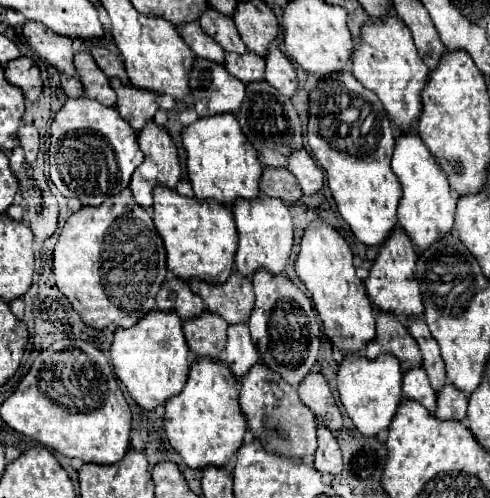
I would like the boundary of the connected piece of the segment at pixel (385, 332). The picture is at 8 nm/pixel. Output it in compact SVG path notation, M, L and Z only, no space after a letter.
M374 308L374 312L376 312L376 338L366 344L364 348L366 352L362 354L366 358L376 358L384 352L390 352L402 362L404 370L422 364L418 344L410 336L406 326L398 320L398 316L380 308Z

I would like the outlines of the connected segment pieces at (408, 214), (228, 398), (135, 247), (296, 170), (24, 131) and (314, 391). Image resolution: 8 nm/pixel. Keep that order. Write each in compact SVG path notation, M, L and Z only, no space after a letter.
M402 130L396 136L396 146L392 154L392 170L400 180L402 198L398 204L398 224L408 232L410 240L420 248L428 248L428 244L436 242L440 234L450 232L454 226L454 208L456 198L452 196L448 178L444 176L440 164L426 148L418 132Z
M196 358L190 368L184 390L168 398L166 412L164 412L164 430L166 430L168 442L172 444L172 448L182 456L182 460L190 468L204 468L208 464L226 466L232 454L240 448L244 440L244 432L246 432L246 418L238 404L238 390L240 390L238 378L232 376L232 370L226 362L214 360L214 358Z
M128 188L118 196L110 196L110 202L104 202L102 206L84 206L74 212L66 220L54 248L56 286L70 300L82 320L98 330L106 328L108 324L114 324L116 328L130 328L136 324L136 320L140 320L140 316L154 310L154 298L160 284L166 280L166 274L168 268L164 242L154 228L150 212L134 204L132 192Z
M304 148L290 152L286 168L296 176L298 184L306 196L316 194L324 184L324 172L318 168L318 164L312 160L312 156Z
M22 126L18 130L18 140L20 140L20 146L24 148L26 164L32 164L38 154L38 130L34 126Z
M312 370L298 386L298 394L308 404L318 420L324 420L332 432L342 428L342 414L334 402L334 396L328 388L328 382L322 372Z

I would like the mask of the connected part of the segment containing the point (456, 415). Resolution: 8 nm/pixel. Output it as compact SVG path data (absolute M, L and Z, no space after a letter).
M444 384L438 392L438 402L436 402L436 416L440 420L464 420L466 416L466 406L468 406L468 394L458 390L454 384Z

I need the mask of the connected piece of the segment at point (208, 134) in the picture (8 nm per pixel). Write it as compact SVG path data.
M218 114L198 118L182 130L182 144L186 148L186 168L188 178L194 188L194 196L214 198L222 204L232 204L236 198L254 198L260 194L258 180L262 164L256 156L256 150L242 134L240 124L234 114Z

